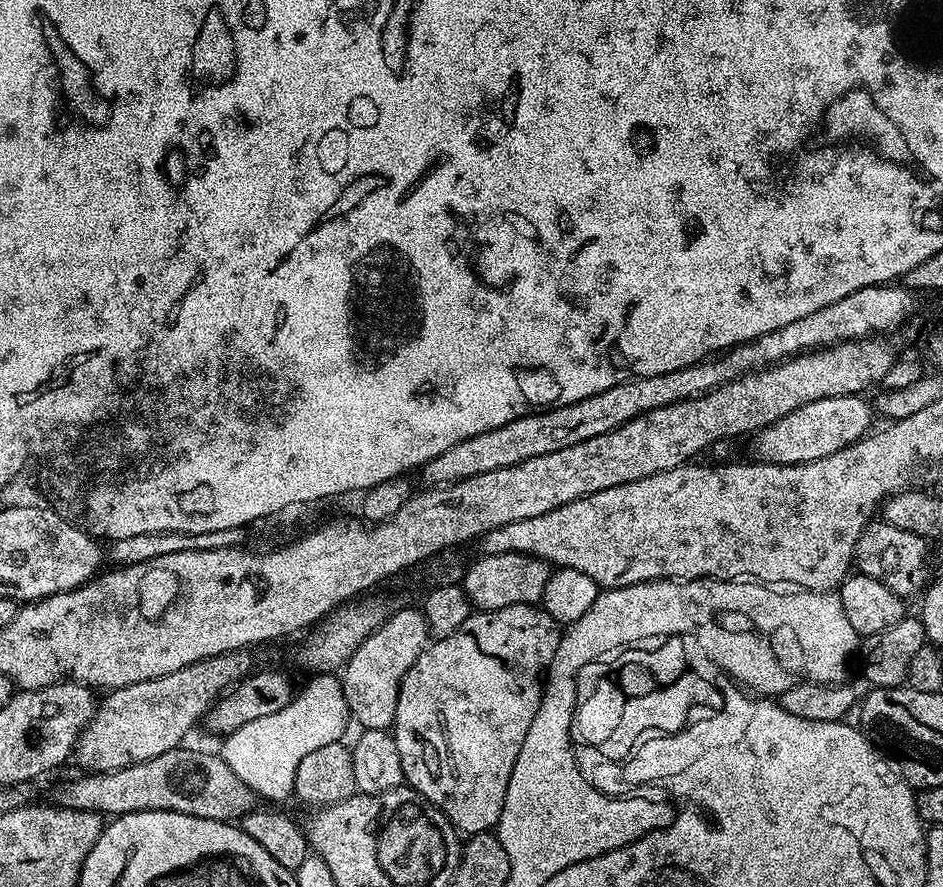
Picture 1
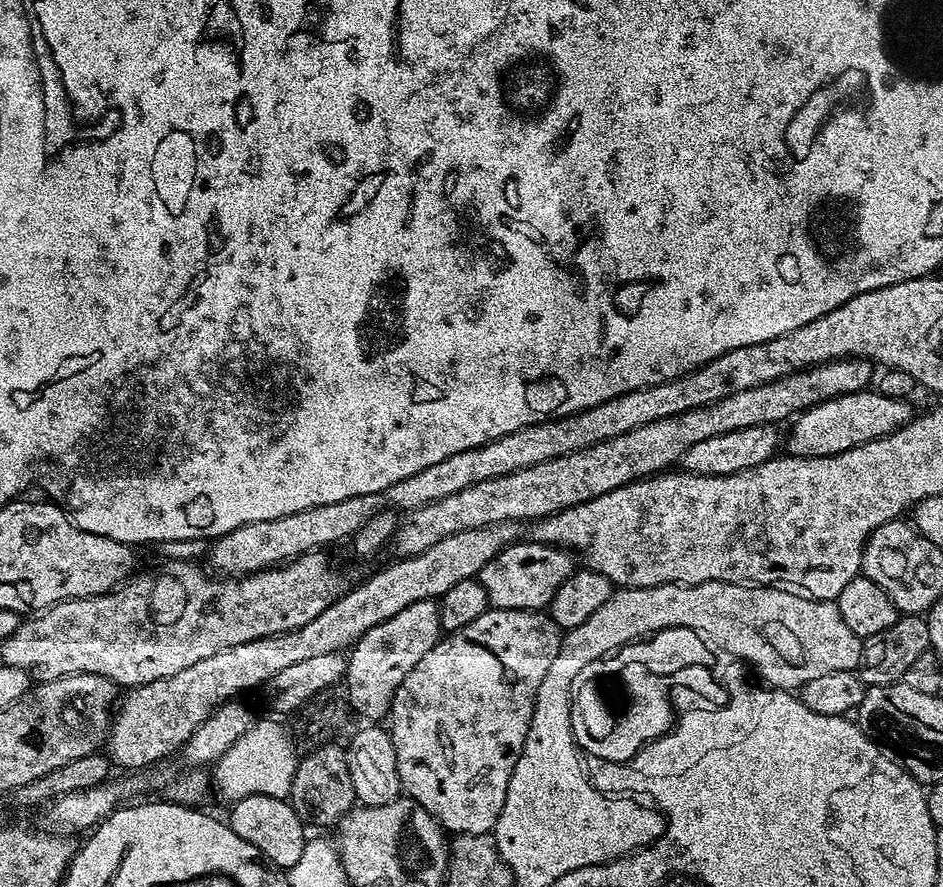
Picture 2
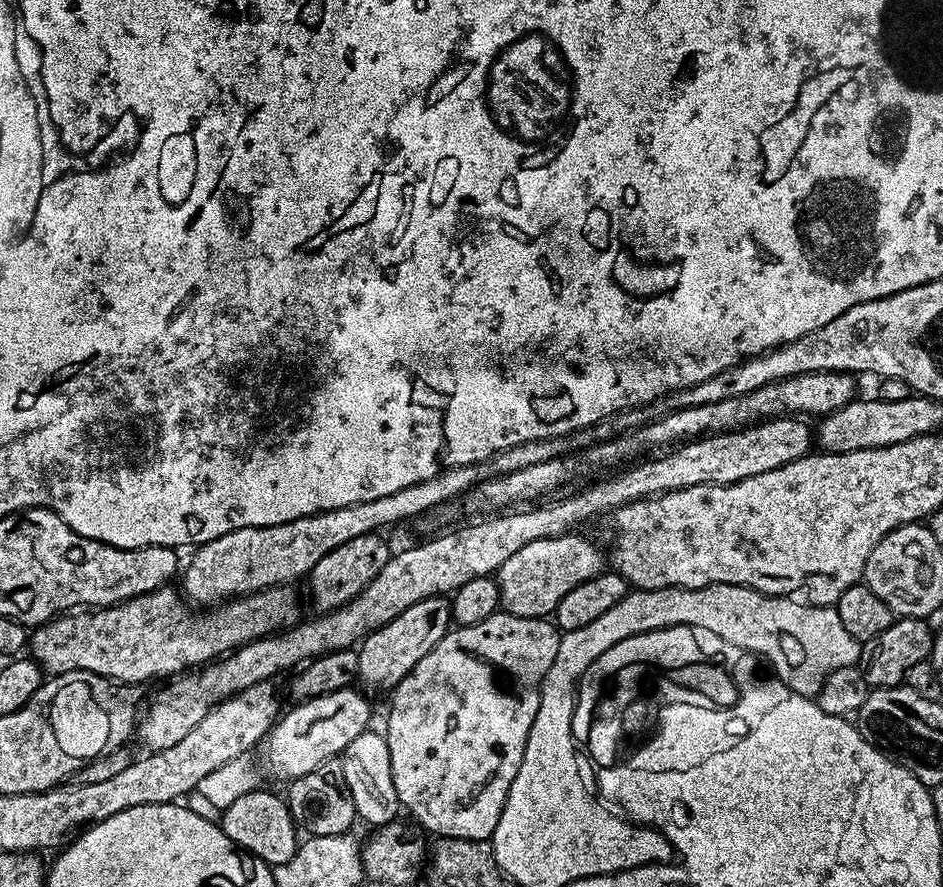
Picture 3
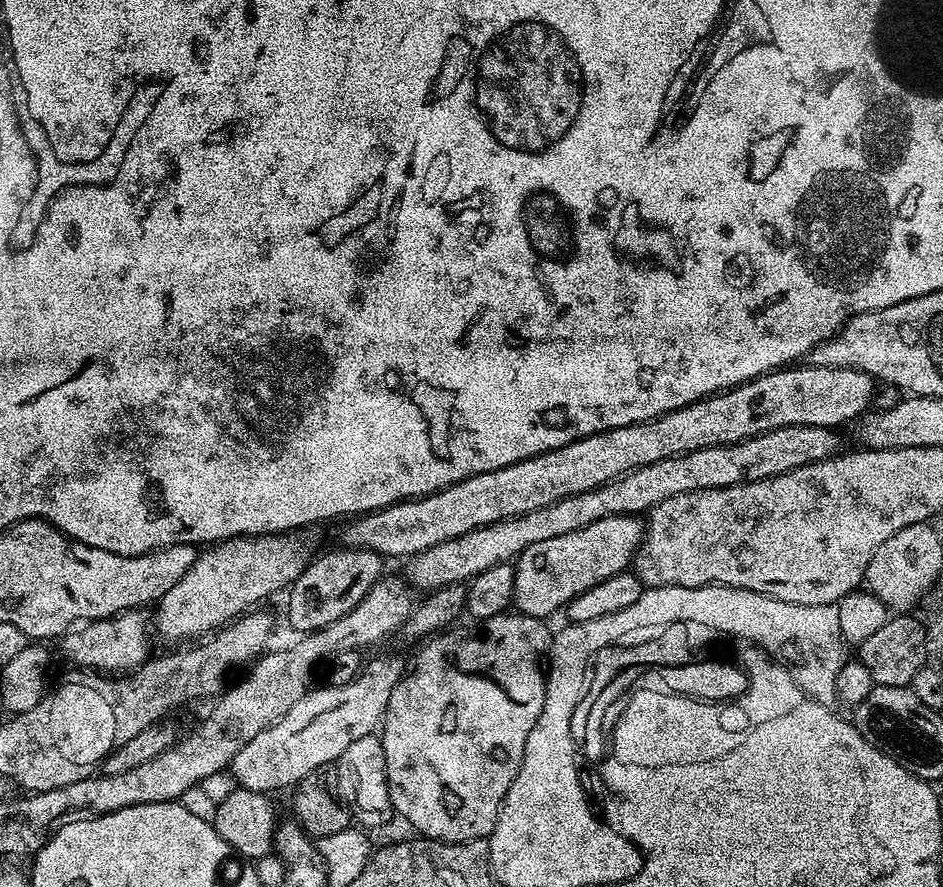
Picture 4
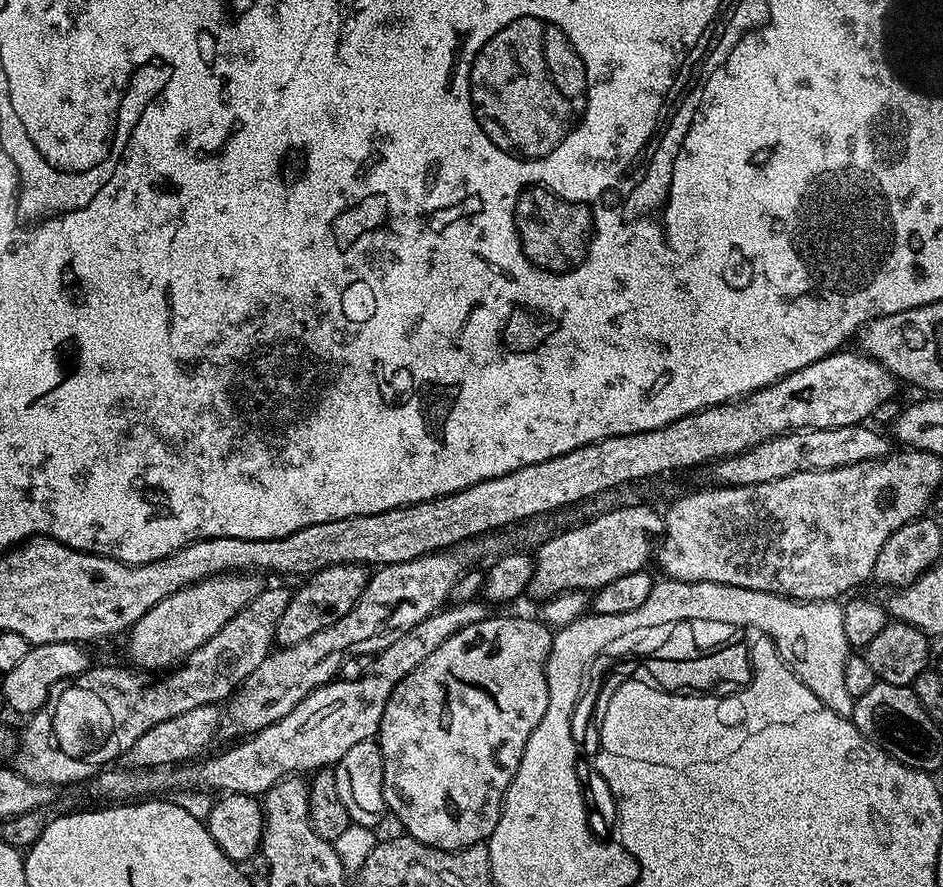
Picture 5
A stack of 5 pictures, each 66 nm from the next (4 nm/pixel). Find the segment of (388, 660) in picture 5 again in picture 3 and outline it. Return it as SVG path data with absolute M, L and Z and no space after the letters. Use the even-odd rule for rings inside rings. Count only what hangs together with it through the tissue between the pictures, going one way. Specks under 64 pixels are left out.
M355 687L343 688L313 700L293 703L293 708L289 712L287 709L277 719L259 745L265 770L283 782L294 781L322 766L322 762L339 757L344 748L358 738L358 734L369 731L368 719L372 716L372 708L367 698L356 691Z

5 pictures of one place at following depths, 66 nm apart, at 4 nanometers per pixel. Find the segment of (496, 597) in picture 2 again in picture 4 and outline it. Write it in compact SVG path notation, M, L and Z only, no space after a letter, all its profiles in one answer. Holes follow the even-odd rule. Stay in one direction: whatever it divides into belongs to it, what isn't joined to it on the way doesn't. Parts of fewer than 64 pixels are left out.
M611 516L598 518L582 530L534 542L514 561L516 570L515 611L525 616L549 618L563 609L578 594L606 582L614 574L625 571L635 561L636 551L644 540L643 523L636 516Z

